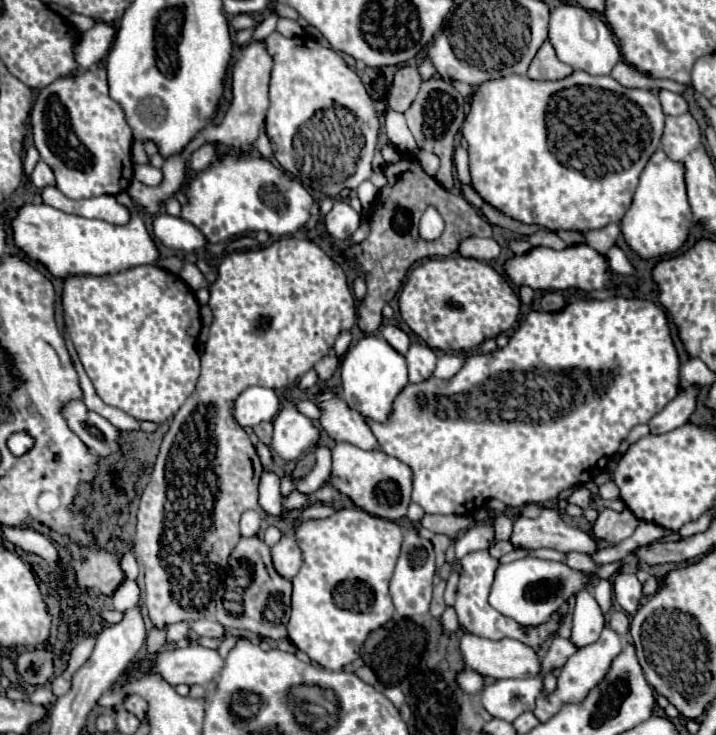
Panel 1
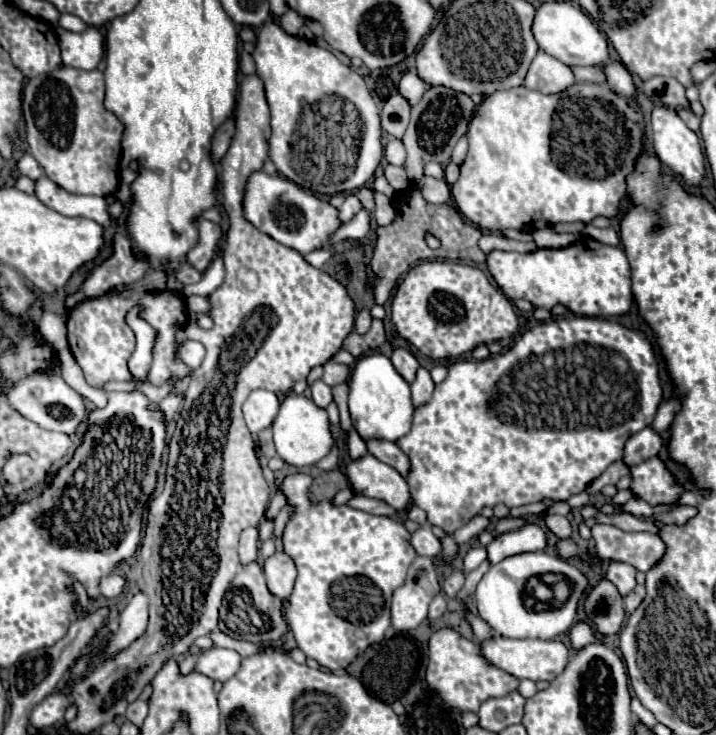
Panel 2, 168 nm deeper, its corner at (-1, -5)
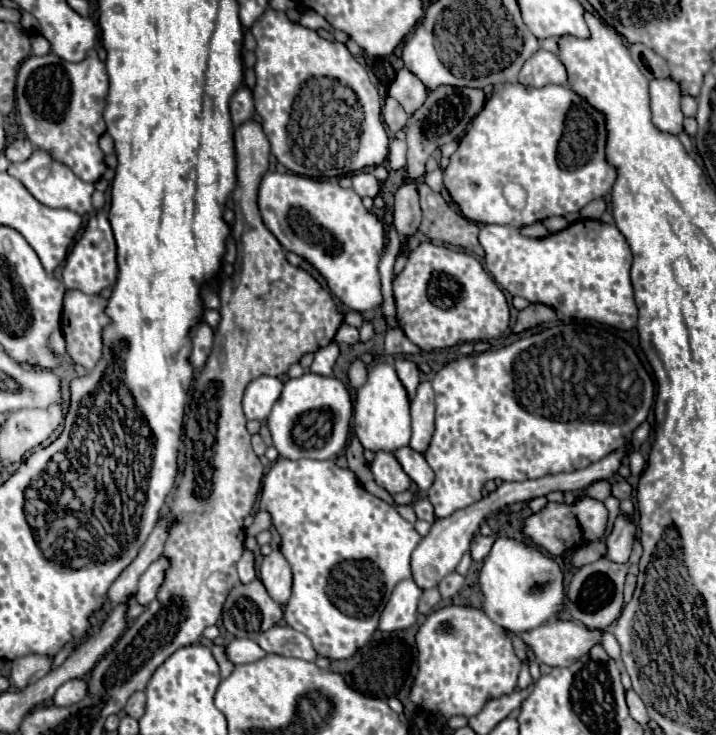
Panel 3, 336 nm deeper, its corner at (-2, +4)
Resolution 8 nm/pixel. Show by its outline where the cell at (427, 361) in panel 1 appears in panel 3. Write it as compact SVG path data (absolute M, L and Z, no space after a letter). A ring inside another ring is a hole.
M428 380L420 382L416 396L412 398L412 440L410 446L424 452L434 432L434 390Z

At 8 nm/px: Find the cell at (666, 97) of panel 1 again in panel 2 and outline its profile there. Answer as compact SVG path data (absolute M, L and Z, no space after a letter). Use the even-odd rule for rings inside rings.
M677 109L677 113L679 113L679 117L685 121L685 125L691 129L691 131L699 131L699 117L695 117L689 109Z

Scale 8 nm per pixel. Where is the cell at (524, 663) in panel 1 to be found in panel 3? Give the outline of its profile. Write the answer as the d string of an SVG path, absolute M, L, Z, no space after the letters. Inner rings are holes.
M554 620L522 632L522 640L538 662L548 666L570 666L576 658L586 654L594 642L600 642L600 632L590 632L582 624L570 620Z

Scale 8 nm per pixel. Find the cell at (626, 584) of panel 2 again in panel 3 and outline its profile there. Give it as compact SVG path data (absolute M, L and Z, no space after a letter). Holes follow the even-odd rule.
M618 516L612 534L606 538L608 544L608 558L616 564L626 564L632 554L632 540L636 534L636 524L632 524L628 518Z

